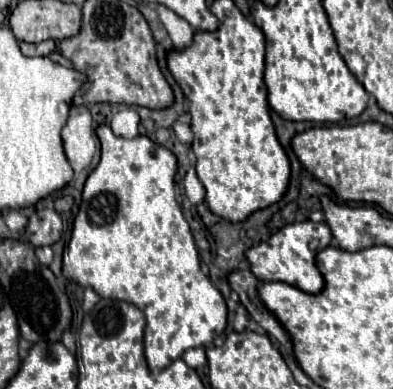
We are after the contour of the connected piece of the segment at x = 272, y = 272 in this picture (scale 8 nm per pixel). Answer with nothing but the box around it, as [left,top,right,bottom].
[245,221,333,293]

